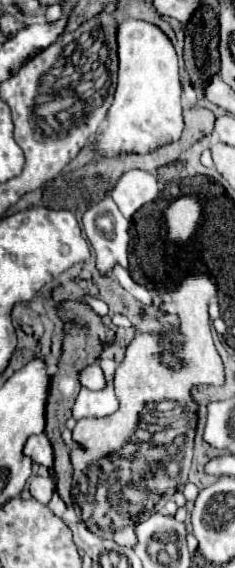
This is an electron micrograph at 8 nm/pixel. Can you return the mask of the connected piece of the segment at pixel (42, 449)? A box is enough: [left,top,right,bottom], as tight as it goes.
[25,434,55,468]

